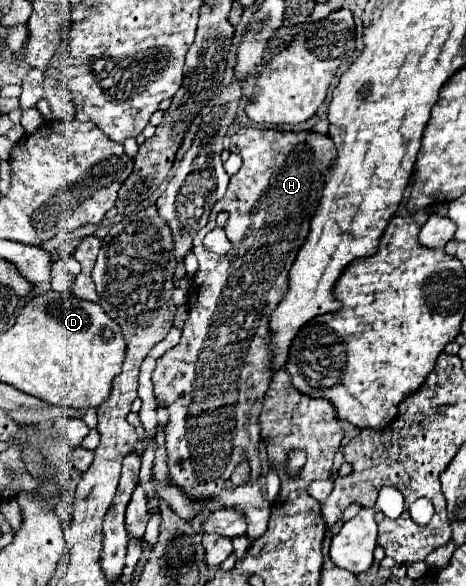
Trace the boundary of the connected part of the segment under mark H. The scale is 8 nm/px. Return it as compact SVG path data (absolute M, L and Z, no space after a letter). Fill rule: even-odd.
M239 128L233 136L231 136L231 146L229 146L231 152L239 154L243 158L243 166L239 168L237 174L231 176L229 180L229 186L227 186L227 192L225 196L211 208L211 214L209 214L209 222L205 224L203 230L199 230L195 236L193 236L193 254L197 256L199 260L199 270L193 278L193 284L189 288L189 316L185 320L185 326L181 330L181 342L177 346L173 346L171 350L167 350L159 360L157 360L157 366L153 370L153 386L155 386L155 398L157 398L157 404L163 406L167 412L169 412L169 426L165 428L165 440L167 440L167 456L169 456L169 478L171 482L185 494L189 496L191 500L195 502L219 502L223 508L233 508L237 512L243 512L245 514L245 520L247 520L247 538L249 540L257 540L265 534L267 530L267 522L269 522L269 510L271 510L271 502L267 502L261 494L261 484L259 484L259 476L261 476L261 462L259 462L259 442L261 442L261 432L259 432L259 412L261 412L261 402L263 402L263 396L265 396L265 390L271 382L271 376L273 376L273 366L271 366L271 360L273 360L273 346L271 346L271 334L269 334L269 318L273 314L273 310L279 306L279 302L283 300L283 296L287 294L289 290L289 270L291 270L291 264L295 262L297 258L297 252L301 248L301 244L305 242L307 234L309 234L309 222L311 222L311 212L317 210L319 206L319 198L321 198L321 192L323 192L323 176L325 176L325 170L335 162L337 158L337 150L335 150L335 144L333 140L327 136L327 134L317 134L317 132L279 132L279 130L263 130L263 128ZM219 212L227 212L229 214L229 220L225 224L225 234L231 242L231 250L223 256L217 256L213 252L209 252L205 246L203 246L203 238L205 234L215 226L215 216ZM241 458L247 458L249 464L251 464L251 478L247 484L243 486L233 486L231 480L229 480L229 474L233 472L235 464L241 460Z

